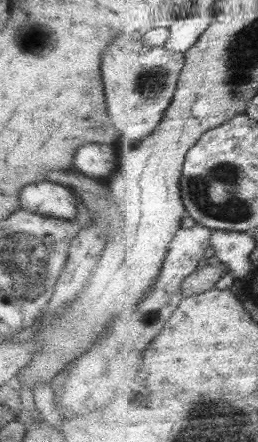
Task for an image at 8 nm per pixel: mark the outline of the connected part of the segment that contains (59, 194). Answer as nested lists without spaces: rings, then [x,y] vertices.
[[[44,179],[21,188],[18,209],[73,221],[77,211],[74,197],[70,187]]]

